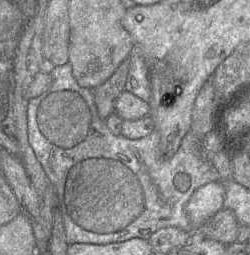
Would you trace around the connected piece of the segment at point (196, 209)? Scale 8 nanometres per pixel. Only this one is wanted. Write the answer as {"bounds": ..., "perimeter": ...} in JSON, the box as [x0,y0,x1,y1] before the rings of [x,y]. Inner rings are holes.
{"bounds":[186,182,225,231],"perimeter":[[[209,182],[198,188],[186,204],[186,212],[194,231],[223,209],[225,189],[221,182]]]}

